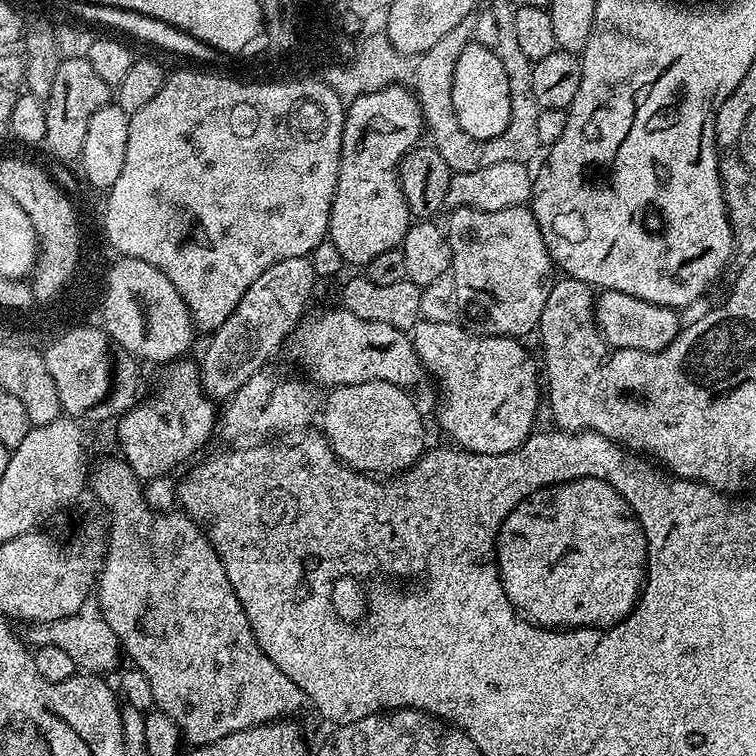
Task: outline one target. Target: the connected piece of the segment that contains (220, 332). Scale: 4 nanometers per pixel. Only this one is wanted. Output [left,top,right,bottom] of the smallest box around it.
[200,256,318,402]

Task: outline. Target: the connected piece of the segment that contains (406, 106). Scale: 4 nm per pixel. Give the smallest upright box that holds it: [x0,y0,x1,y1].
[327,82,426,266]

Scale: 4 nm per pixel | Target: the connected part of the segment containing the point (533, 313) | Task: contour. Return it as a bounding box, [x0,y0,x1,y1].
[446,207,554,338]

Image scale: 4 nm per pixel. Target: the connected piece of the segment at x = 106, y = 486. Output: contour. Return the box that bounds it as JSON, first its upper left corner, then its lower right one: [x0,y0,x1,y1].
[90,460,306,746]

